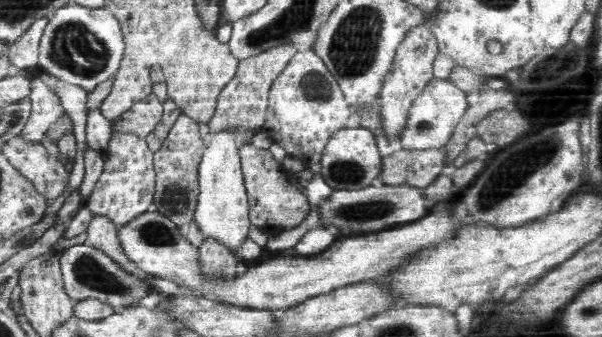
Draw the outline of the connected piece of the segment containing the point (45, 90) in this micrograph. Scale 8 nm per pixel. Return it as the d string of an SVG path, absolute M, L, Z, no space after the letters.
M37 77L31 80L29 99L32 104L32 117L27 119L19 136L23 136L23 139L40 141L45 132L51 129L51 125L57 123L66 111L60 98Z

